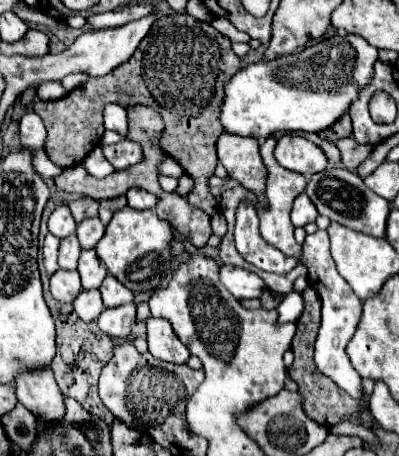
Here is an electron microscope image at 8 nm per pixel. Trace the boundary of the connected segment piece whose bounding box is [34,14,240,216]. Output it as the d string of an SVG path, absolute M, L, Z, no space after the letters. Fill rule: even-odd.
M188 14L160 16L156 26L152 26L152 32L140 42L128 62L120 64L106 76L88 78L82 86L74 88L60 100L34 102L34 112L44 120L48 130L46 152L60 168L76 166L94 146L100 144L102 112L106 104L114 102L125 109L140 104L150 106L166 124L158 140L160 148L178 160L184 172L194 180L194 186L186 196L188 202L212 216L218 210L218 202L210 194L208 178L218 164L216 140L224 132L218 122L222 86L238 68L240 58L232 52L230 40L210 24L190 18Z

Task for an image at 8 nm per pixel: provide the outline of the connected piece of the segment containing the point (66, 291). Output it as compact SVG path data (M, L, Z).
M58 270L50 276L50 292L58 302L72 302L80 292L80 276L76 270Z

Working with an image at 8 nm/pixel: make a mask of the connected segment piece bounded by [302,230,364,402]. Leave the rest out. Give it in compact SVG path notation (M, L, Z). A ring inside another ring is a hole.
M316 230L314 234L306 236L304 246L302 246L302 262L308 268L308 282L310 282L310 286L318 292L318 296L322 300L322 324L320 324L320 332L318 332L318 338L316 338L314 364L316 364L318 372L328 376L336 384L340 384L340 388L344 392L348 392L354 400L360 402L360 398L364 398L362 378L352 368L352 364L350 364L350 360L348 360L344 350L346 350L346 344L350 342L350 338L352 338L352 334L354 334L354 330L356 330L356 326L360 322L362 300L352 292L348 282L338 274L336 264L334 264L332 256L330 256L326 230Z

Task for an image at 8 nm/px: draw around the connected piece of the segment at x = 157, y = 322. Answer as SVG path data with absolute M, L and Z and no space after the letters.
M150 316L146 320L146 336L148 336L148 352L154 358L172 364L184 364L190 358L188 348L184 348L184 344L178 340L166 318Z

